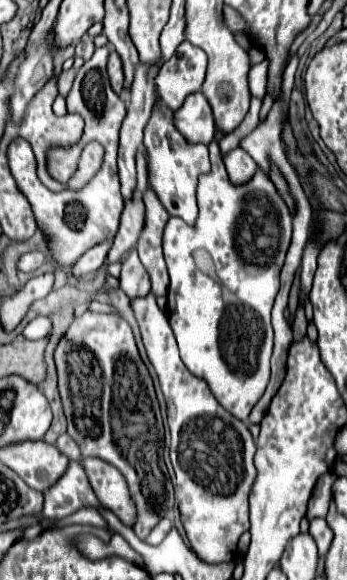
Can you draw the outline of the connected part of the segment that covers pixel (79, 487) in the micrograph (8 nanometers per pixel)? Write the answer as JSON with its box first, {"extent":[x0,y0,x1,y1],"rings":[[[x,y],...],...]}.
{"extent":[42,461,103,521],"rings":[[[71,461],[63,477],[43,495],[42,515],[55,521],[73,515],[81,507],[93,507],[93,509],[103,507],[99,505],[97,495],[93,495],[91,483],[82,465],[77,461]]]}

